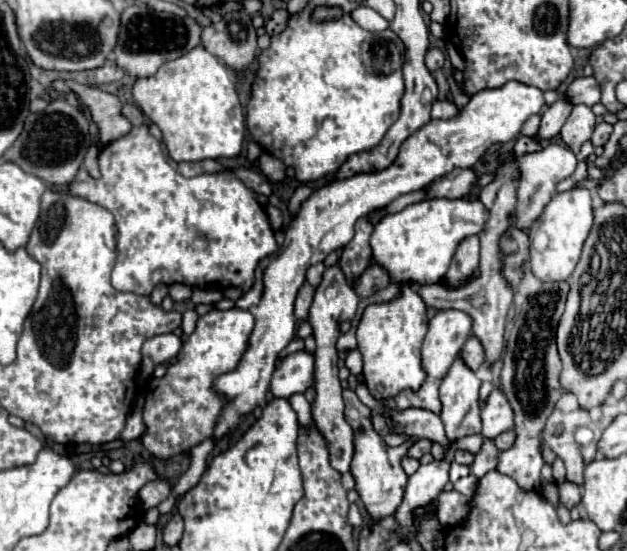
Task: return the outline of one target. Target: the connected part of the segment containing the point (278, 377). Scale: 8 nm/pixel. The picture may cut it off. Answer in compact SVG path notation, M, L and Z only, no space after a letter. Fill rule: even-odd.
M296 351L282 359L272 375L270 391L274 397L290 397L294 393L304 393L314 385L314 353Z

